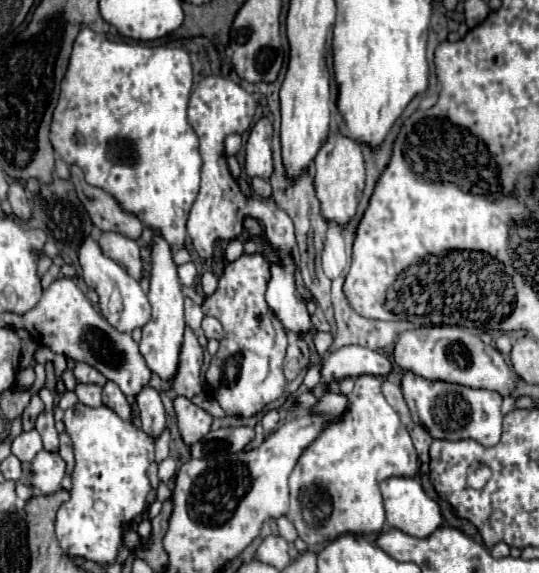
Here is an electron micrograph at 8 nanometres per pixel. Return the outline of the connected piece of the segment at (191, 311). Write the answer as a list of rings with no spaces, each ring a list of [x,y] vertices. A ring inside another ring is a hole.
[[[186,297],[186,303],[184,303],[184,315],[186,315],[186,323],[188,323],[188,327],[192,327],[194,331],[198,331],[204,313],[202,313],[200,305],[196,305],[190,297]]]

